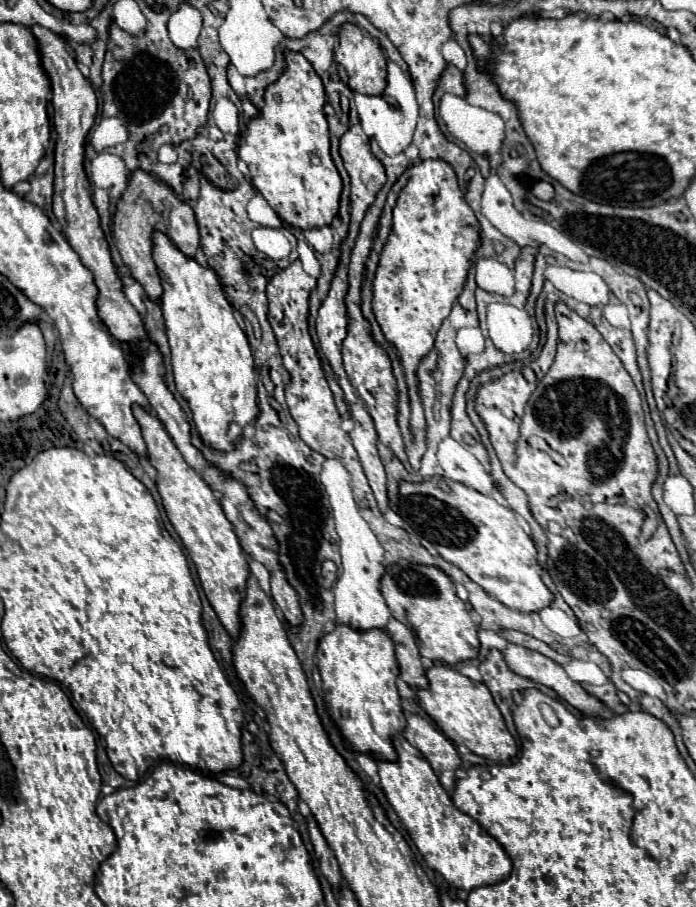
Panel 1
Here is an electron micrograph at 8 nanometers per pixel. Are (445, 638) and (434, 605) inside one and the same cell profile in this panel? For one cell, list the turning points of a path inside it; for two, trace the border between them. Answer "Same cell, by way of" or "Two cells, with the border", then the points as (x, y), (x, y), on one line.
Same cell, by way of (444, 621)

